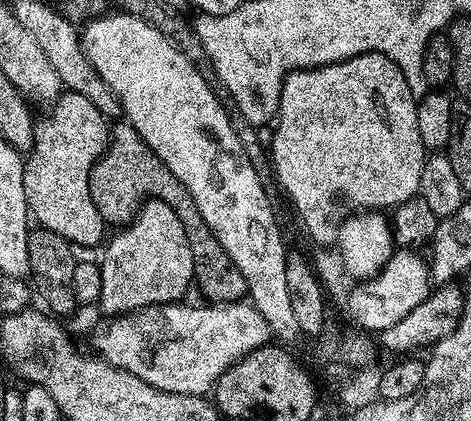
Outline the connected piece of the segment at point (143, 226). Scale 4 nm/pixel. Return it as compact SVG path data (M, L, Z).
M152 198L146 200L126 224L129 225L122 232L117 232L114 236L112 233L108 237L104 245L105 253L99 257L103 278L99 308L102 308L106 312L104 315L109 318L124 316L127 312L138 312L141 308L150 308L156 304L172 304L180 301L189 284L191 288L194 283L191 246L187 242L183 222L179 222L179 214L175 214L175 210L167 206L167 202Z

